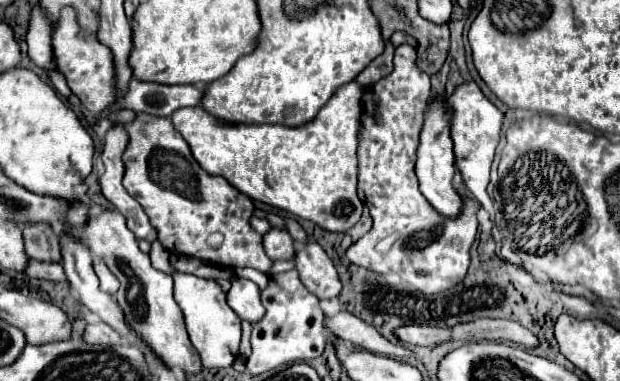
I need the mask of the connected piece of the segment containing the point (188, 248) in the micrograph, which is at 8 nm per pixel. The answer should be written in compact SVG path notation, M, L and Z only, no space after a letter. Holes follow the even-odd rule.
M137 114L137 120L125 124L125 128L131 140L123 154L123 186L143 206L165 250L227 268L251 266L267 274L271 260L263 250L261 234L249 226L249 216L253 214L251 198L233 188L223 176L207 174L193 158L189 144L175 130L171 118ZM215 232L225 236L223 244L209 248L207 236Z

